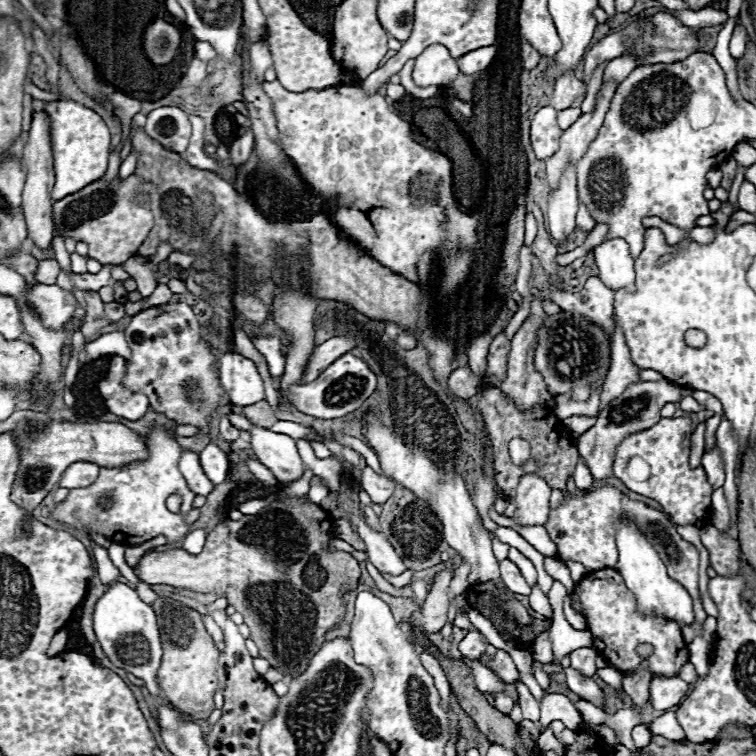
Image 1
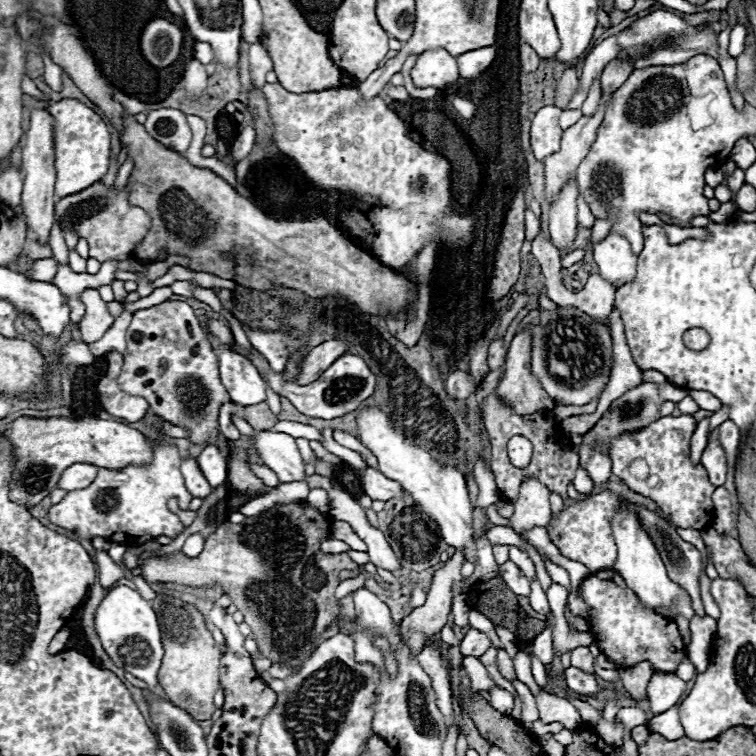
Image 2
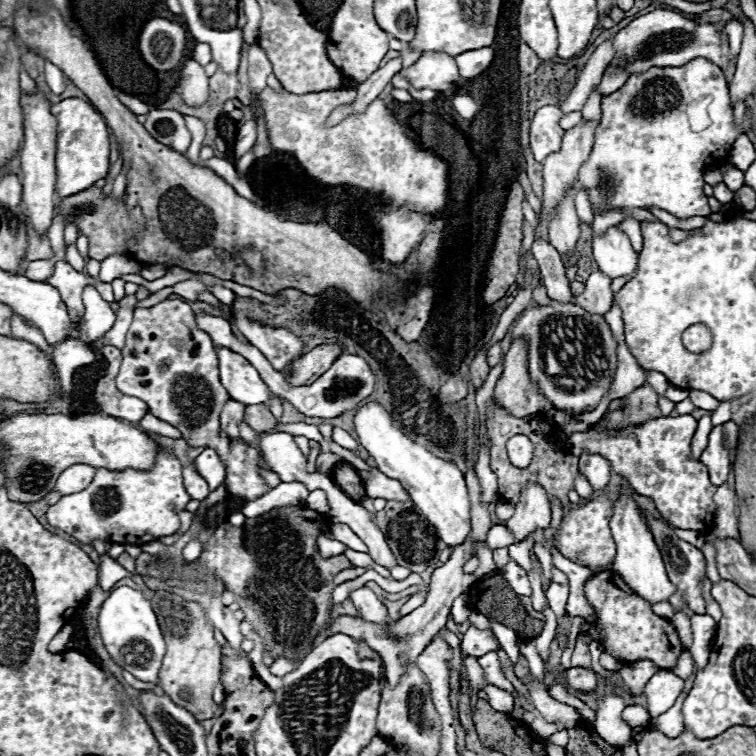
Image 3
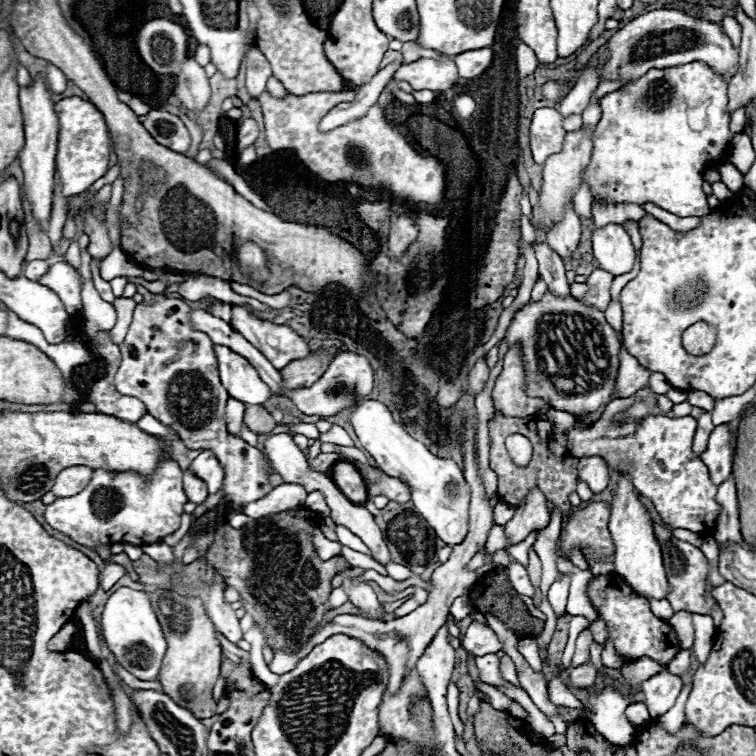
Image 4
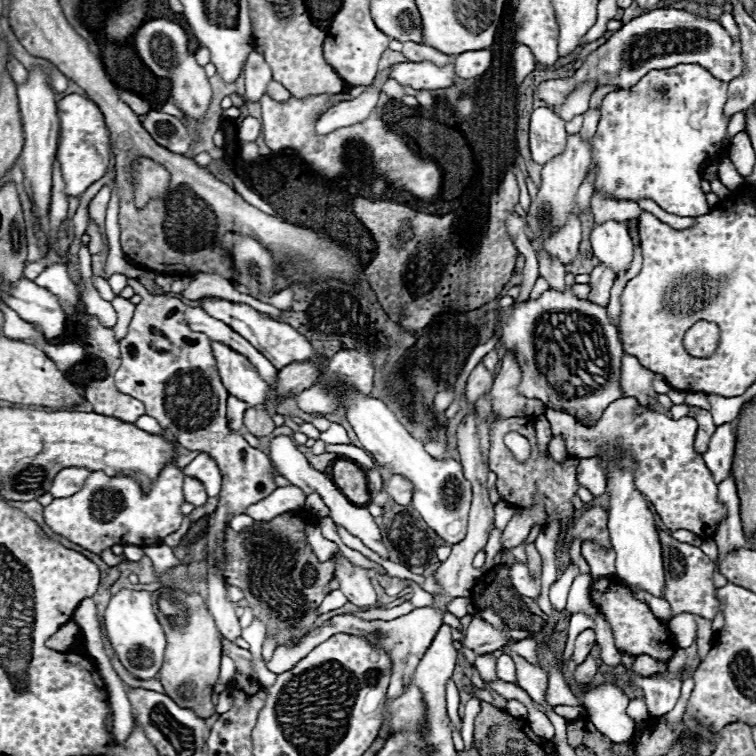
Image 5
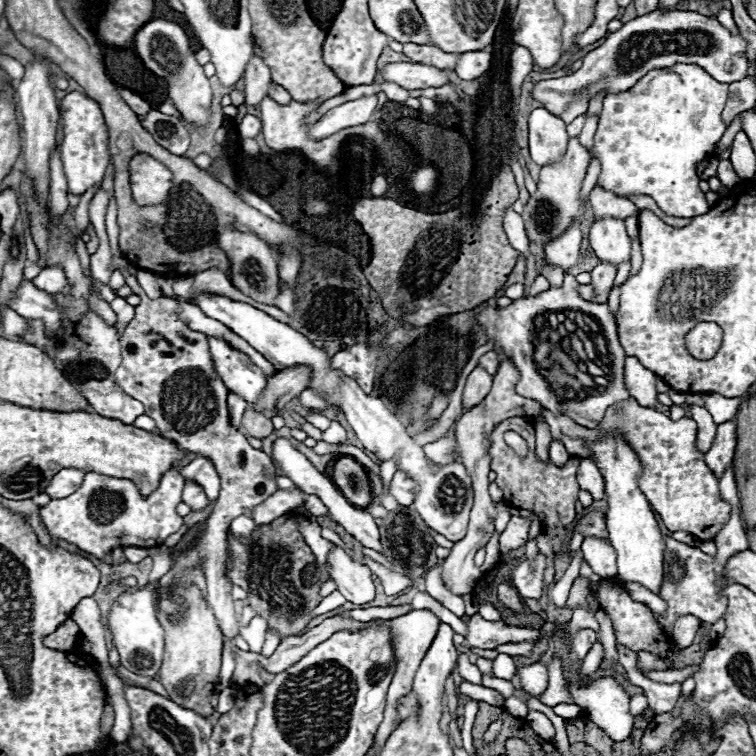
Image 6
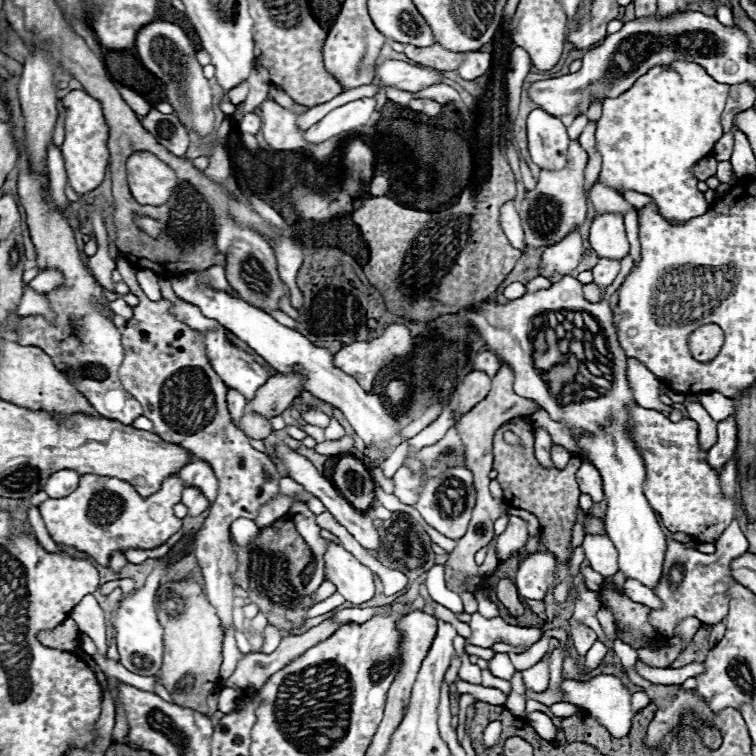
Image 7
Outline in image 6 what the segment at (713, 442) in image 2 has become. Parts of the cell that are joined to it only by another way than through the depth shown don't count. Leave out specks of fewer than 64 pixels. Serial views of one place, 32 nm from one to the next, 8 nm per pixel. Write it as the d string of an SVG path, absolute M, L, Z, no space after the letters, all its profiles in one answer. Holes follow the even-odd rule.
M734 420L722 422L718 424L718 434L716 440L712 444L712 448L706 452L706 464L716 472L716 476L720 478L724 474L724 470L732 464L734 458L734 448L736 448L736 424Z

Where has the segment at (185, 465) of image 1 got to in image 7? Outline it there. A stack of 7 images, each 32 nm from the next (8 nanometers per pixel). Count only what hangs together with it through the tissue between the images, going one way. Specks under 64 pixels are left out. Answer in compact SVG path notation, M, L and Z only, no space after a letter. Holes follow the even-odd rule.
M184 488L182 502L188 508L188 516L198 516L198 514L202 514L210 506L210 502L204 498L204 494L196 492L196 488Z

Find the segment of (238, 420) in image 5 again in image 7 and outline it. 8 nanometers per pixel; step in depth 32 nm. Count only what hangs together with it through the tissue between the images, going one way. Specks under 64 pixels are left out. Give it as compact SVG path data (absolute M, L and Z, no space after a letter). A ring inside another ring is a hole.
M228 388L228 410L232 412L232 416L238 416L244 406L246 406L246 398L238 390Z

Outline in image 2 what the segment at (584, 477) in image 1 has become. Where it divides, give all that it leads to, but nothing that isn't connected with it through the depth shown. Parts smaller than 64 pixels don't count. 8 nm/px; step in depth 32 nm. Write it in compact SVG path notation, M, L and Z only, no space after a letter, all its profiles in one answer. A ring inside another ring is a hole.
M578 468L578 472L576 472L574 486L576 486L576 490L578 490L582 496L588 496L588 494L594 490L594 484L592 484L592 480L588 478L588 474L586 474L582 468Z

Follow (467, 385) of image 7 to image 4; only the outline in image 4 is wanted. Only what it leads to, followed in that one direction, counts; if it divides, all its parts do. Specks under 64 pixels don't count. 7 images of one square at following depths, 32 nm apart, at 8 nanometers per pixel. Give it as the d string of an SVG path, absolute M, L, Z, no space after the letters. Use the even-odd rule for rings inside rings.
M478 360L476 366L470 370L470 376L468 376L468 394L472 398L476 398L484 390L488 378L490 378L490 368L486 366L484 360Z

